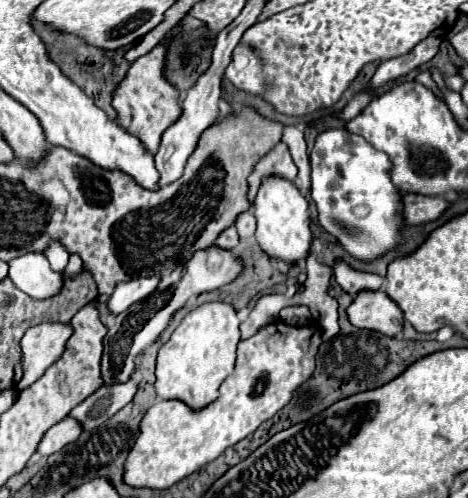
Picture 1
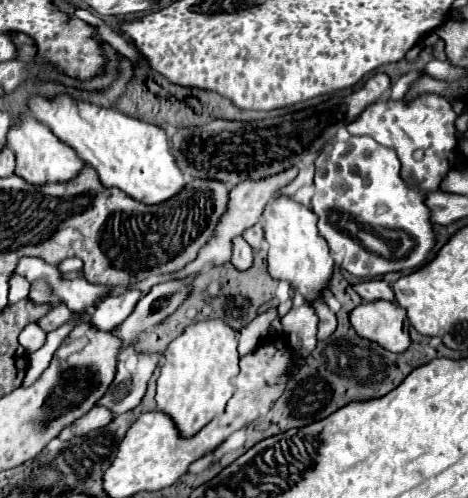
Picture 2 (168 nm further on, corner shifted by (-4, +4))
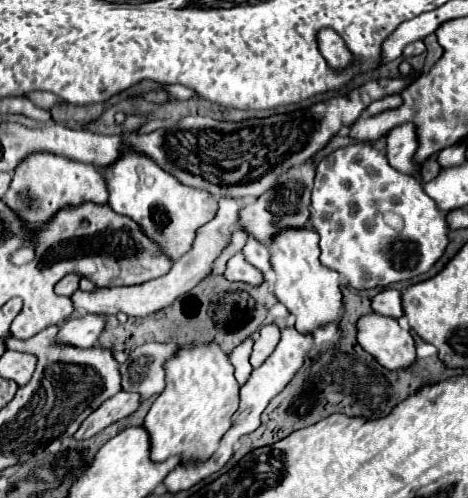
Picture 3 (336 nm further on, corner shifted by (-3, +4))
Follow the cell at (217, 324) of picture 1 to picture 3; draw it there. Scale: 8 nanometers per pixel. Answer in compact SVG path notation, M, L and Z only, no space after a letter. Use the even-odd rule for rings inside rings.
M182 346L182 352L168 360L166 388L154 400L142 424L150 436L150 460L162 462L170 456L180 456L180 464L208 460L232 426L232 414L238 410L240 402L238 390L234 366L220 346Z

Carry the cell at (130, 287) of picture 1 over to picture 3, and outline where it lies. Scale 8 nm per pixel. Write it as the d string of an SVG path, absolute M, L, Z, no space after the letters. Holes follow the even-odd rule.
M88 314L86 318L70 318L60 324L56 344L68 344L76 348L92 348L104 328L104 318Z

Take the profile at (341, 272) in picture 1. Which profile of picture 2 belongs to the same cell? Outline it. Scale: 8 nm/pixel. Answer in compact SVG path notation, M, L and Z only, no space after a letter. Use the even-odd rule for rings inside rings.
M371 278L371 280L365 280L365 282L355 284L353 288L355 288L355 292L357 292L365 302L371 302L371 300L393 300L393 302L395 302L393 290L391 290L391 286L389 286L385 280Z

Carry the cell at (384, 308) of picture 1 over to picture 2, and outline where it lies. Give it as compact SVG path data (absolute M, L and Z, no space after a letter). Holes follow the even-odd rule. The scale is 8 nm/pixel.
M389 300L361 302L349 314L359 336L381 344L391 352L403 352L409 346L409 328L405 310Z

